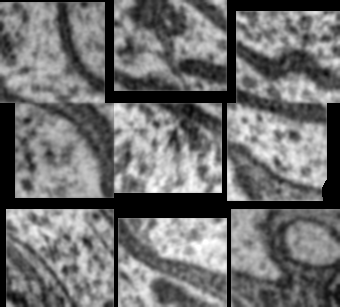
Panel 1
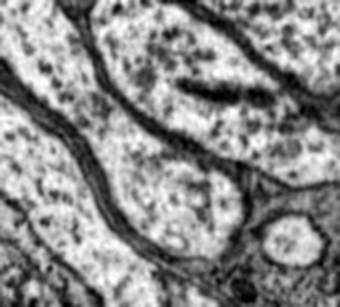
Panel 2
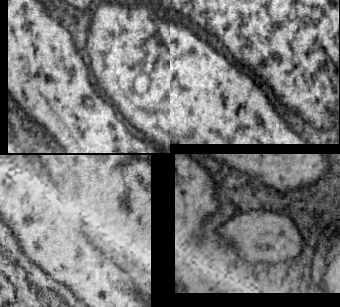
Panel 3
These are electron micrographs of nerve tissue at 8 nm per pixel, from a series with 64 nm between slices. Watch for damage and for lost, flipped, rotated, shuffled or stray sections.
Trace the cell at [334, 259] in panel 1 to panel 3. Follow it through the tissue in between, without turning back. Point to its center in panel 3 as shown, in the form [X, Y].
[261, 236]

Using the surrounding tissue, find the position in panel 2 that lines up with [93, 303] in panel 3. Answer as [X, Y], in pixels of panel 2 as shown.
[113, 288]

